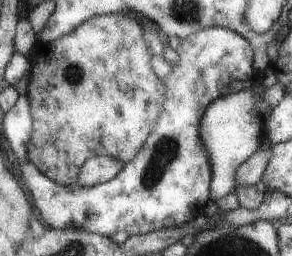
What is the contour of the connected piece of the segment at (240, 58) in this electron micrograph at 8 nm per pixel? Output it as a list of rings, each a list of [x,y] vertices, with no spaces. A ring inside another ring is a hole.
[[[206,27],[179,36],[172,48],[177,62],[162,80],[162,107],[151,133],[138,154],[109,181],[91,187],[61,185],[42,174],[31,162],[19,163],[39,217],[51,227],[77,228],[111,237],[114,233],[143,235],[177,227],[202,215],[210,199],[211,166],[199,135],[200,121],[207,106],[218,97],[255,84],[260,91],[252,108],[254,116],[267,122],[272,110],[264,100],[262,72],[255,70],[251,46],[239,35],[222,27]]]

